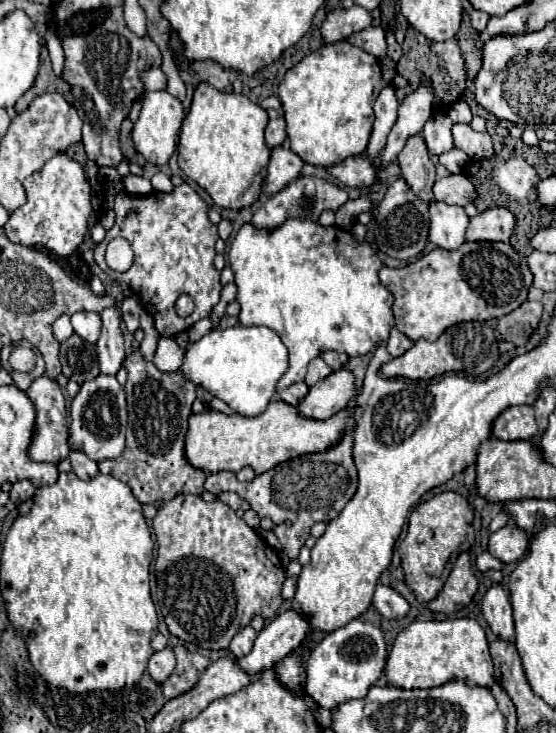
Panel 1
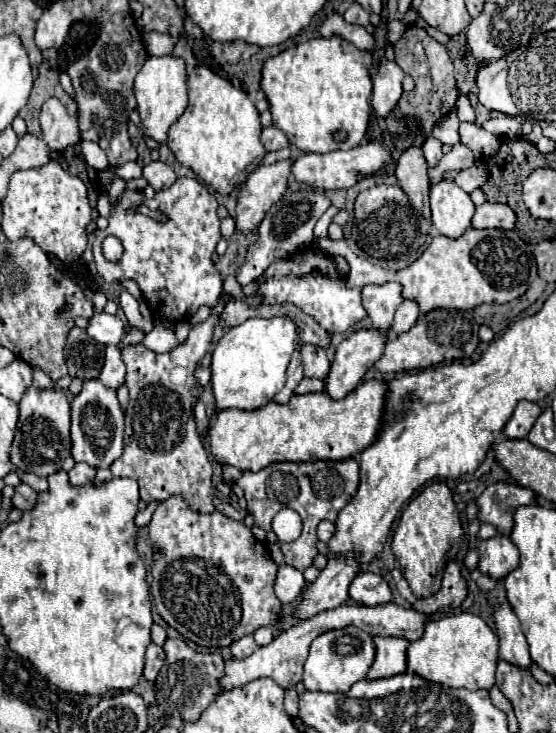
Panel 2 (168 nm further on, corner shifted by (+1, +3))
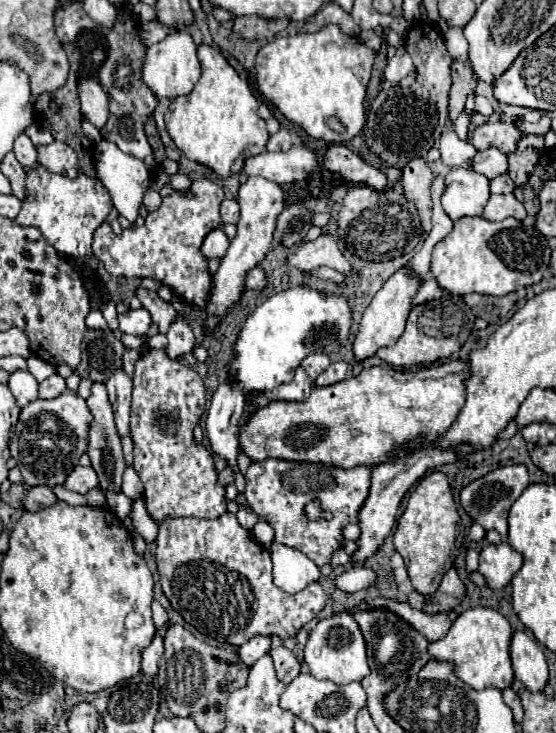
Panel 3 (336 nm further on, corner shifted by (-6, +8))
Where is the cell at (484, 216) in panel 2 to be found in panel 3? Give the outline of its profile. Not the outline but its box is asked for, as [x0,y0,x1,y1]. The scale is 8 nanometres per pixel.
[483,193,527,221]

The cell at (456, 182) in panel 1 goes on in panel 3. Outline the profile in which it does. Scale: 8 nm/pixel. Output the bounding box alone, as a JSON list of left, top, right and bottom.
[471,149,507,179]

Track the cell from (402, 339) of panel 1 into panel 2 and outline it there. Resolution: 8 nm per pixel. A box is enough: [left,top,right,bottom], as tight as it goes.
[392,302,420,336]

